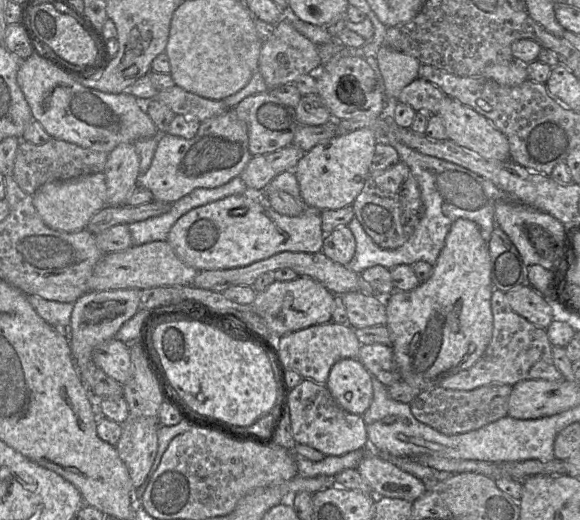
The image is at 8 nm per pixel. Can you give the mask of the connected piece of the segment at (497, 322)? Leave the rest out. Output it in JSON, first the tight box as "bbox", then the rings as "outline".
{"bbox":[440,290,564,390],"outline":[[[493,290],[491,298],[493,314],[492,339],[482,357],[470,368],[449,375],[441,380],[440,387],[451,390],[474,390],[489,384],[513,386],[522,380],[544,379],[563,381],[564,376],[554,364],[552,344],[546,329],[539,328],[514,312],[506,293]]]}

